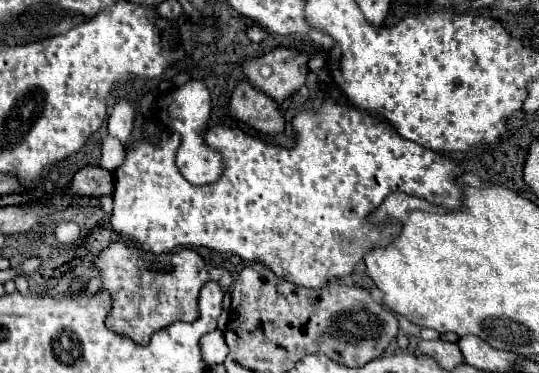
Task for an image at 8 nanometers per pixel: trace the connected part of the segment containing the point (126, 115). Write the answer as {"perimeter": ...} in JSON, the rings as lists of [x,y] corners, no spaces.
{"perimeter":[[[120,100],[120,102],[114,106],[114,110],[112,110],[110,118],[108,118],[108,134],[114,136],[114,138],[118,138],[124,146],[126,146],[128,136],[130,136],[130,132],[132,132],[134,114],[136,114],[136,108],[134,108],[130,102]]]}

